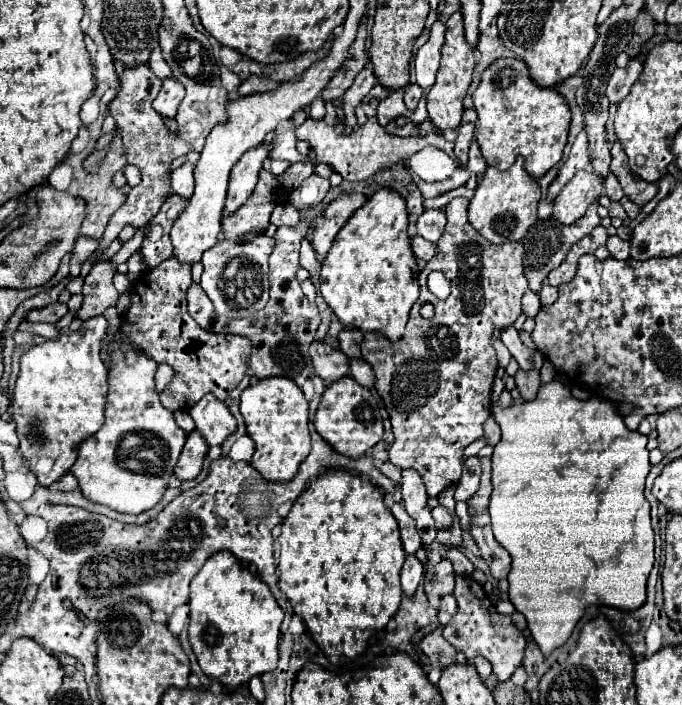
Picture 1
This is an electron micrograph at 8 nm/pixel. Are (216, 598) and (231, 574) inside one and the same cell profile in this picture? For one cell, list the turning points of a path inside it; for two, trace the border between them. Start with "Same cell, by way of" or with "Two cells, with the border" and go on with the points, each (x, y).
Same cell, by way of (227, 587)

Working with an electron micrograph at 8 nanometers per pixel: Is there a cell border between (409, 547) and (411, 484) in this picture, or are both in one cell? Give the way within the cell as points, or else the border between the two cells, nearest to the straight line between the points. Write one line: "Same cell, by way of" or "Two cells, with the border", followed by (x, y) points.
Two cells, with the border (401, 502), (408, 515), (414, 519), (424, 547)

